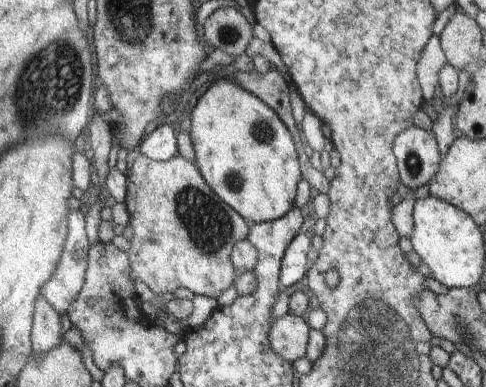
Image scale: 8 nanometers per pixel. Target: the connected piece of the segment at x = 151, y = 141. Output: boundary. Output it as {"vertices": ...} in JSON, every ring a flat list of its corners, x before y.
{"vertices":[[167,124,159,125,146,138,142,138,134,155,143,155,161,162,178,156,177,137,173,128]]}

